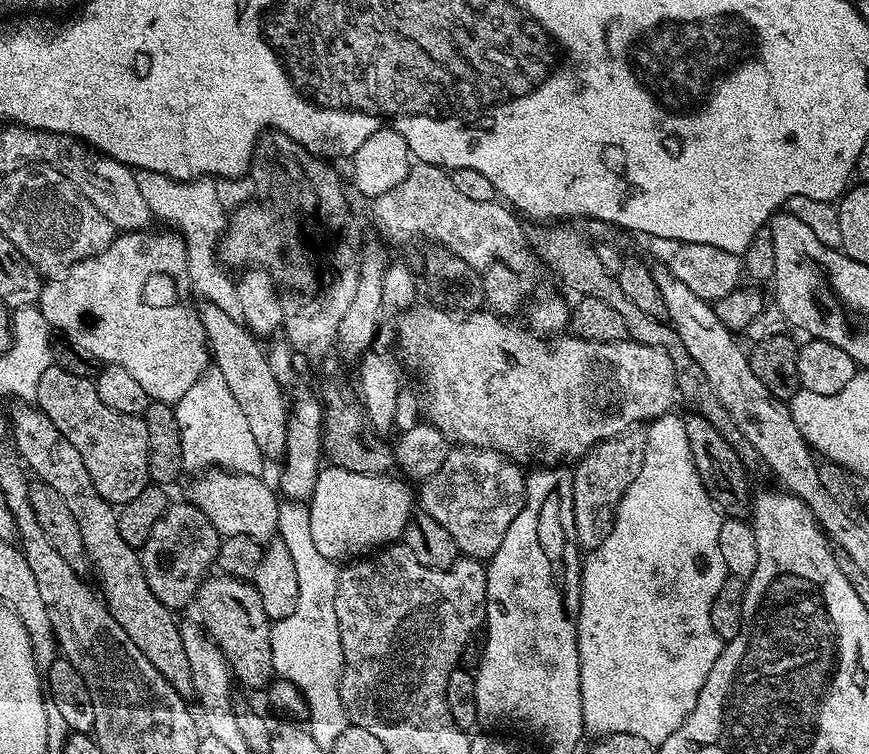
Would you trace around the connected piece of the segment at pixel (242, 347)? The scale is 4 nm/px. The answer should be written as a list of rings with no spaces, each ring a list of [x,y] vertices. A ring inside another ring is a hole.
[[[201,303],[198,309],[211,359],[226,386],[230,386],[230,394],[234,394],[234,399],[242,406],[246,422],[250,422],[250,434],[254,434],[254,442],[258,442],[258,450],[266,458],[283,457],[287,446],[290,404],[287,399],[284,401],[286,388],[274,376],[269,353],[248,328],[237,317],[226,314],[226,310],[218,310],[218,306],[205,303]]]

